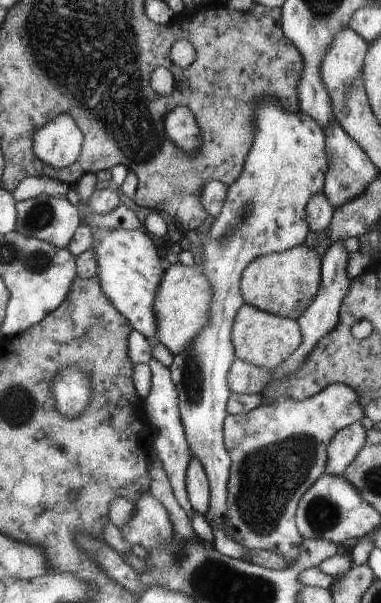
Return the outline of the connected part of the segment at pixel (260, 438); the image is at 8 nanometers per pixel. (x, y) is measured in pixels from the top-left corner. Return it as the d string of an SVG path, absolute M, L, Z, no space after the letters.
M333 383L302 401L291 398L263 402L245 415L227 415L222 426L222 443L230 467L226 486L226 535L248 550L264 550L284 556L290 566L298 556L298 545L304 539L297 530L295 513L304 492L324 475L327 447L344 426L364 417L355 393L345 385Z

